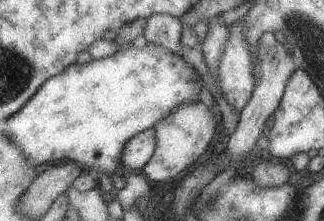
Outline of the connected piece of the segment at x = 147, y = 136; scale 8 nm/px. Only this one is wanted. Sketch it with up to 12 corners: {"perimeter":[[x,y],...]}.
{"perimeter":[[154,128],[128,139],[120,151],[125,169],[141,169],[153,154]]}

